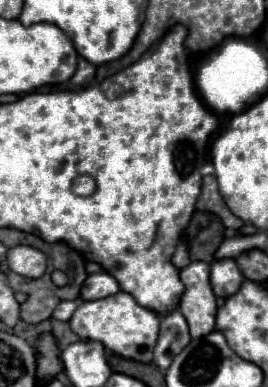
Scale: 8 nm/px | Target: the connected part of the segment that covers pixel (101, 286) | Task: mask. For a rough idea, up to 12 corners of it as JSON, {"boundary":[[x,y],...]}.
{"boundary":[[98,272],[84,280],[80,298],[106,298],[120,286],[110,274]]}

